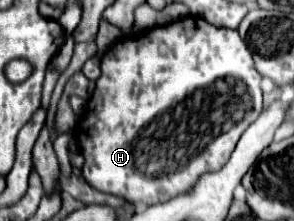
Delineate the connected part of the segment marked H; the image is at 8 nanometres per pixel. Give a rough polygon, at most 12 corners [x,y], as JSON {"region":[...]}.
{"region":[[236,30],[118,40],[74,136],[82,174],[166,202],[262,110]]}

